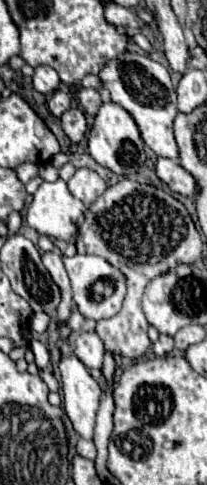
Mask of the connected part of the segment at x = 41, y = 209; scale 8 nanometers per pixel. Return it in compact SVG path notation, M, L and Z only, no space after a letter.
M64 179L52 183L44 181L34 193L34 201L28 207L26 221L40 235L70 241L84 211L86 205L70 195Z

